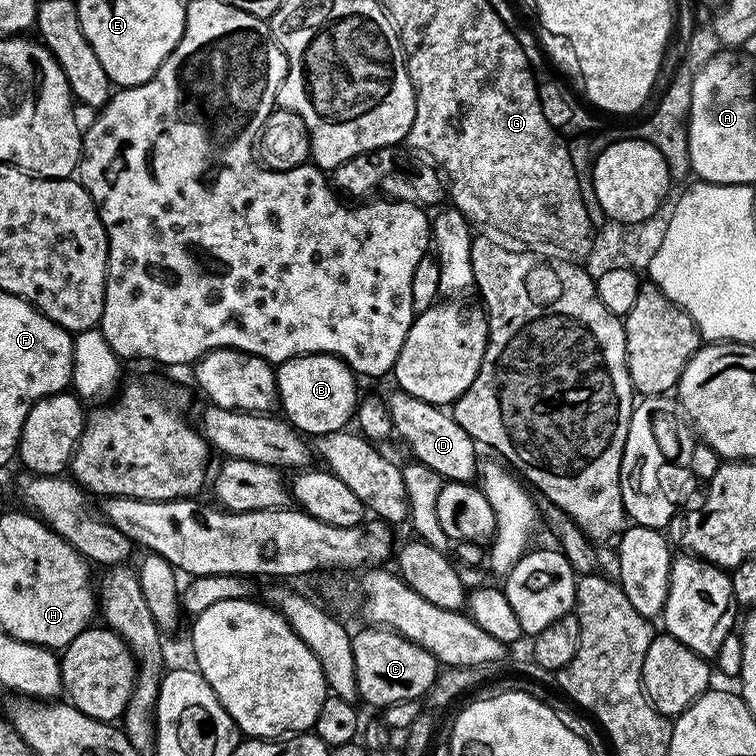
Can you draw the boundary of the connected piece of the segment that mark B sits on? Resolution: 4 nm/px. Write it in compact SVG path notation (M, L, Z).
M324 352L295 356L275 365L275 370L279 407L284 407L283 415L297 432L315 438L349 427L358 405L358 376L339 356L328 356Z

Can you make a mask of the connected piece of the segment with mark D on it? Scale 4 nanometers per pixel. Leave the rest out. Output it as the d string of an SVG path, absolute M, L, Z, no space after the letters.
M396 390L393 393L393 396L387 397L386 400L389 417L395 435L400 435L408 443L409 450L416 455L413 457L430 470L437 472L445 481L471 481L478 472L478 445L470 438L470 434L466 434L466 430L462 430L462 426L458 426L455 416L443 407L422 402L405 392Z

